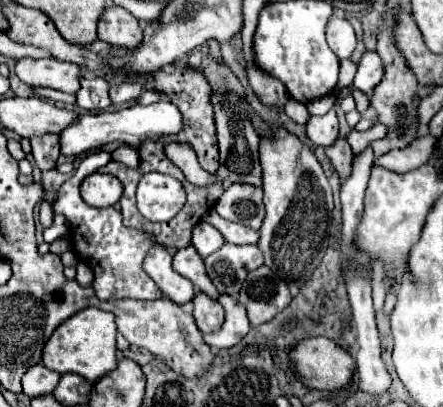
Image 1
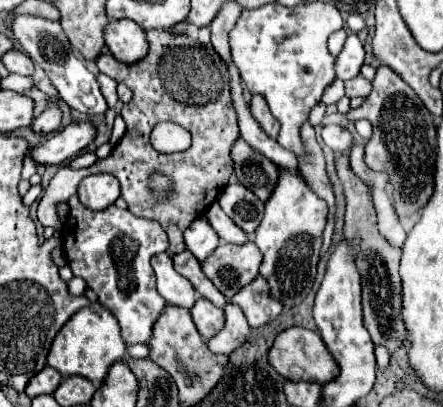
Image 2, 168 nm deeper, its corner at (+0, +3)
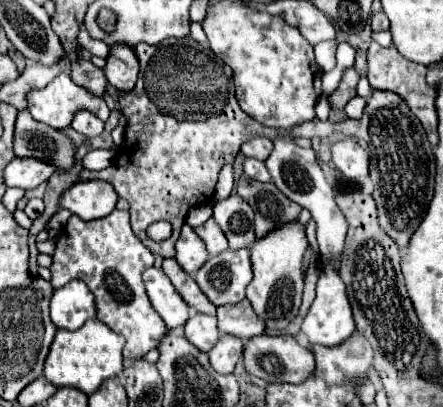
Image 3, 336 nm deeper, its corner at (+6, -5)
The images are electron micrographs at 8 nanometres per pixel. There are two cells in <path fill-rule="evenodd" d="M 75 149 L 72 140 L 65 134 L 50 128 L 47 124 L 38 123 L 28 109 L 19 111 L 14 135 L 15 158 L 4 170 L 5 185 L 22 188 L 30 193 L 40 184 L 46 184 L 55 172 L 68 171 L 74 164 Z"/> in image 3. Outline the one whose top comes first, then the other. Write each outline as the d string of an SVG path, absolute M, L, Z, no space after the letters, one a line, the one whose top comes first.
M28 109L19 111L14 135L15 157L52 160L58 171L68 171L74 164L75 149L65 134L38 123Z
M15 157L4 170L5 185L22 188L30 193L40 184L46 184L55 172L58 169L52 160Z

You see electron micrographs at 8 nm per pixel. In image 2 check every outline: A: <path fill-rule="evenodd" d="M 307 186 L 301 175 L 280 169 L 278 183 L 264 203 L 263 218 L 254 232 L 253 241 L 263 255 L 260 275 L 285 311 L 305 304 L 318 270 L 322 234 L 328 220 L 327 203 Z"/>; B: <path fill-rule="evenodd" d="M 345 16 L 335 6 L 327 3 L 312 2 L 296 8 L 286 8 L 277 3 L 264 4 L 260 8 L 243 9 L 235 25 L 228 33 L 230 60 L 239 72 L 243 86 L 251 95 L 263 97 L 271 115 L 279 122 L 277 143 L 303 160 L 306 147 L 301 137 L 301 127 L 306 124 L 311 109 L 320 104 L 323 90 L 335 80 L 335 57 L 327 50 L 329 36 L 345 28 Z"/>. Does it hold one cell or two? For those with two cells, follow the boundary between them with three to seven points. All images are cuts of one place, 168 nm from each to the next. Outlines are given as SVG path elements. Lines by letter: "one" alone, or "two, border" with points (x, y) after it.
A: one
B: one

